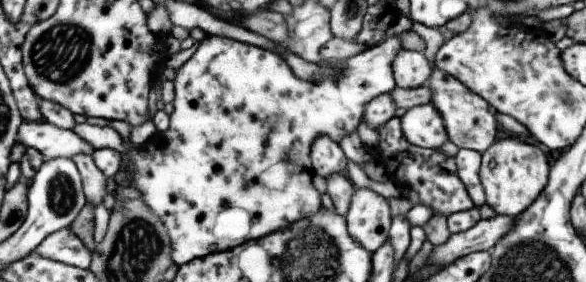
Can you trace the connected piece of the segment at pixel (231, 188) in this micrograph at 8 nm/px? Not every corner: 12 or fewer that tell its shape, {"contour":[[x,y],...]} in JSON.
{"contour":[[206,35],[120,153],[176,266],[311,217],[309,145],[395,87],[399,36],[297,79]]}

